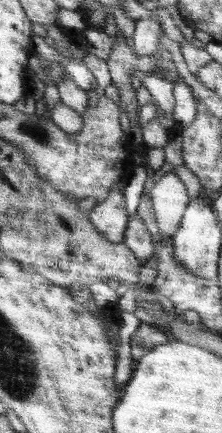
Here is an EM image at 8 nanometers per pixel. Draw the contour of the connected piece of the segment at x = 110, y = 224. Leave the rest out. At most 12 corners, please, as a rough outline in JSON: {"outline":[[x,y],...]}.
{"outline":[[124,187],[113,189],[91,211],[106,240],[121,243],[129,221]]}

